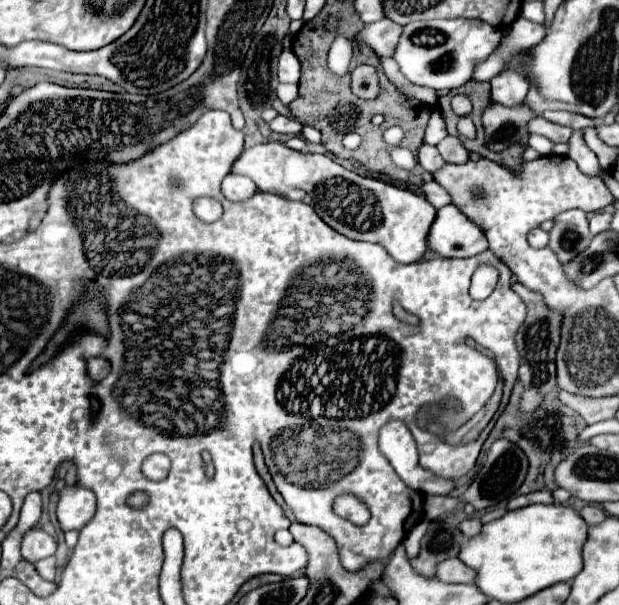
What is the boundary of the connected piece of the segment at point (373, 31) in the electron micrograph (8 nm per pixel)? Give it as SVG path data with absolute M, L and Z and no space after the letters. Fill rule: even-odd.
M381 19L375 23L367 23L357 35L355 35L355 43L365 43L369 45L377 55L385 55L391 57L397 39L401 35L403 27L389 21L389 19Z

